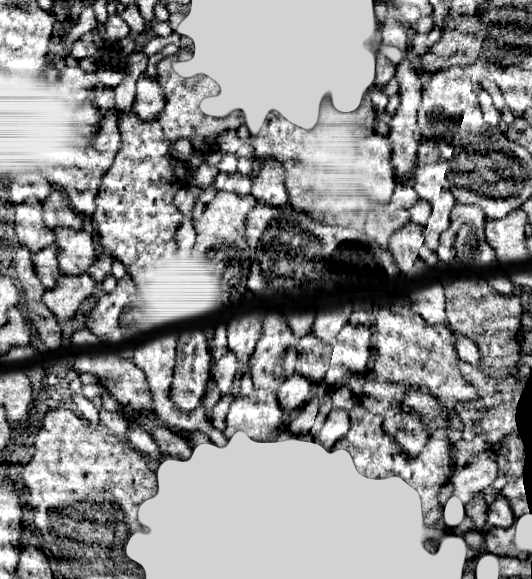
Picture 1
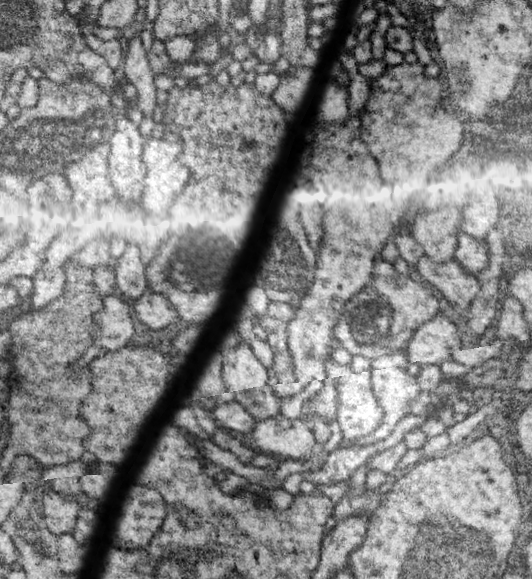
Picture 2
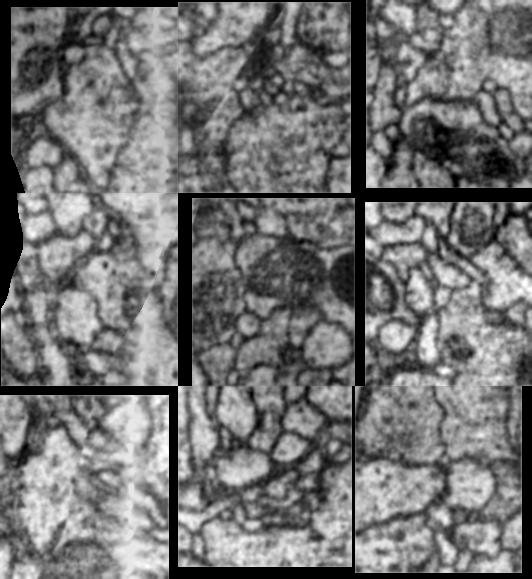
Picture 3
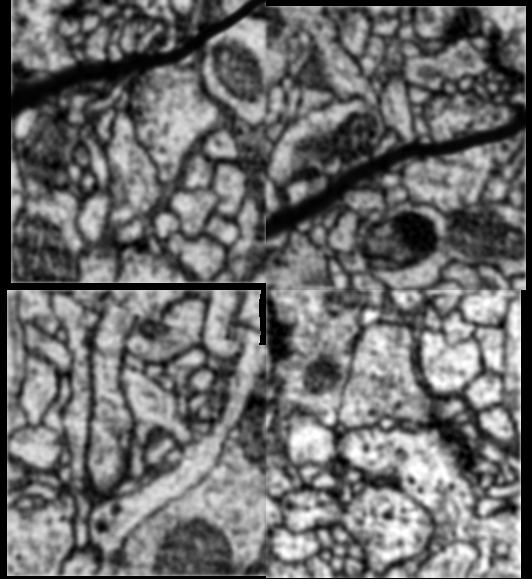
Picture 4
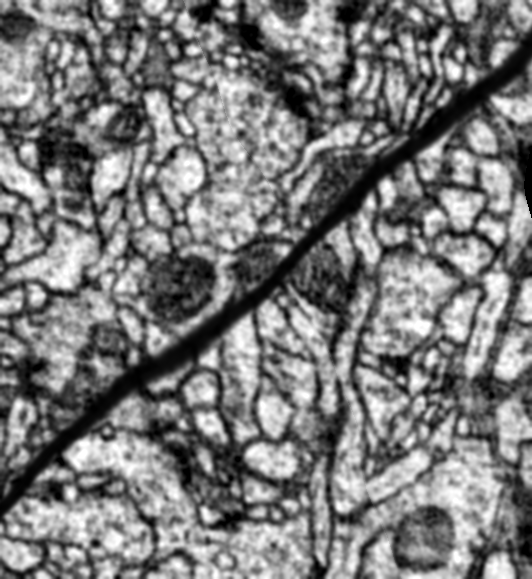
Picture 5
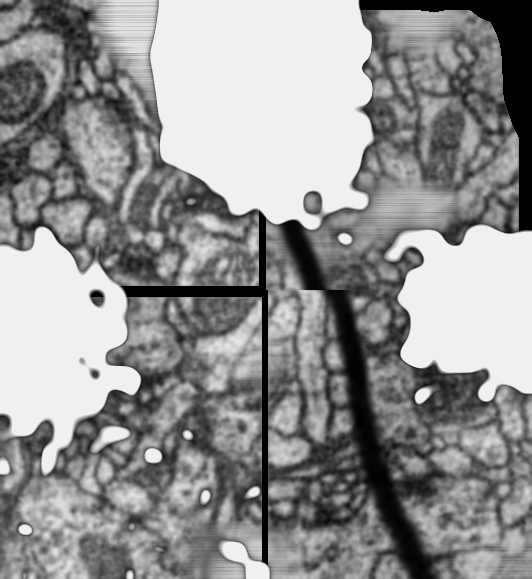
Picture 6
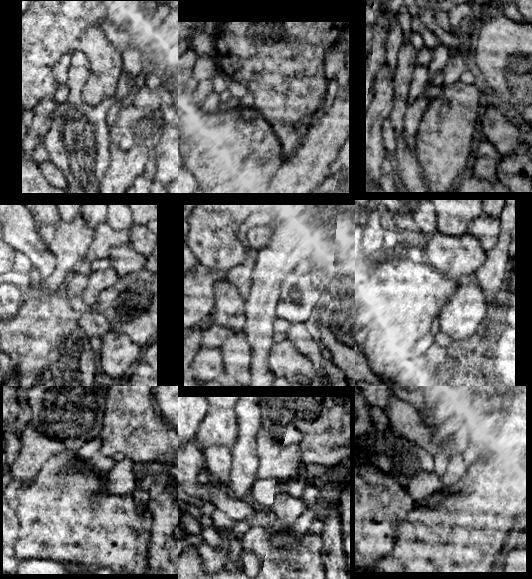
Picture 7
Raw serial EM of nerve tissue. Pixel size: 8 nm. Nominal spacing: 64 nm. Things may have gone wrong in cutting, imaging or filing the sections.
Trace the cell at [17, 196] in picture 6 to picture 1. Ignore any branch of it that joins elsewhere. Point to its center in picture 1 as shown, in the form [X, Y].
[29, 230]

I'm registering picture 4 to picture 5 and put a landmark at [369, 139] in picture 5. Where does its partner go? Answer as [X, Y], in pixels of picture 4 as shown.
[71, 97]

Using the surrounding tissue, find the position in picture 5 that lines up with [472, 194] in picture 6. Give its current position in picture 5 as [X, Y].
[42, 201]

